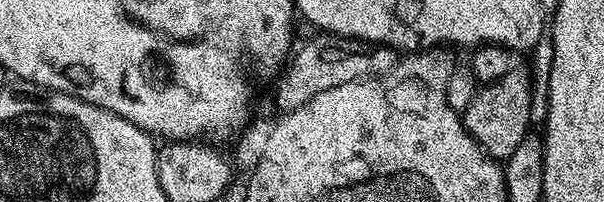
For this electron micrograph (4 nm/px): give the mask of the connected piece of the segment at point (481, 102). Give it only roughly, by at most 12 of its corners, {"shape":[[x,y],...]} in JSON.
{"shape":[[532,76],[481,86],[464,128],[491,159],[528,138]]}

